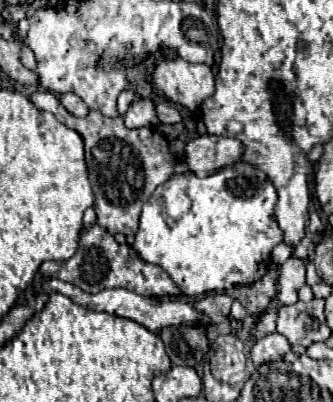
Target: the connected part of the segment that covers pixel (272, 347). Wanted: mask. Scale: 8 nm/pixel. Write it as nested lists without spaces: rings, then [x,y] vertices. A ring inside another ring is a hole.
[[[274,331],[274,333],[258,339],[254,343],[254,347],[250,349],[250,355],[252,355],[254,363],[270,363],[270,361],[282,359],[288,351],[290,351],[288,339]]]

